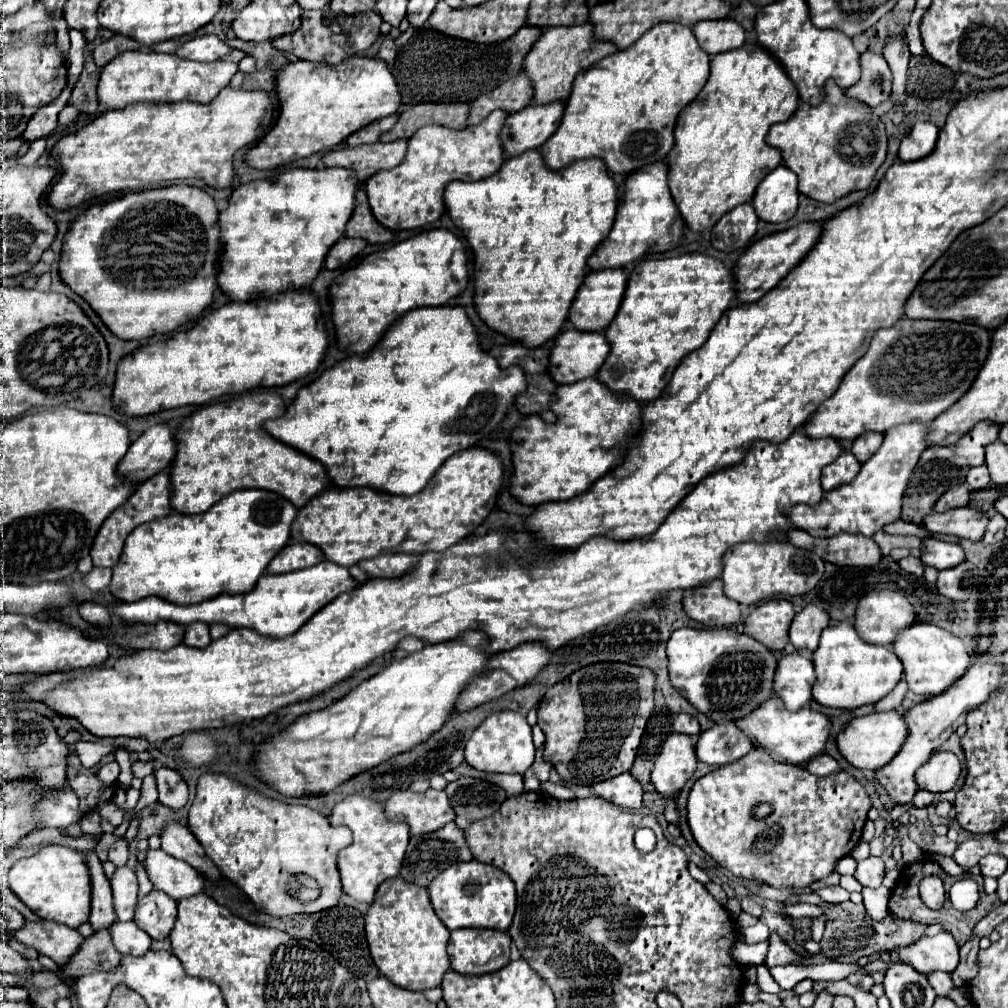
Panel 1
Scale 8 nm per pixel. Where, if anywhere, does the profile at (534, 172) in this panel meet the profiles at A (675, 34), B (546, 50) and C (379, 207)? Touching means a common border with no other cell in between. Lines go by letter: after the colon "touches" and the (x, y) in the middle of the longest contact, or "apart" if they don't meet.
A: touches (573, 162)
B: apart
C: touches (468, 181)

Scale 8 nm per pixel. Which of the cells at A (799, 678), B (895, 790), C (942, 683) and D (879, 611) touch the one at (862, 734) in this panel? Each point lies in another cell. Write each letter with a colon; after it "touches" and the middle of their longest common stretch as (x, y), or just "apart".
A: apart
B: touches (901, 744)
C: apart
D: apart

